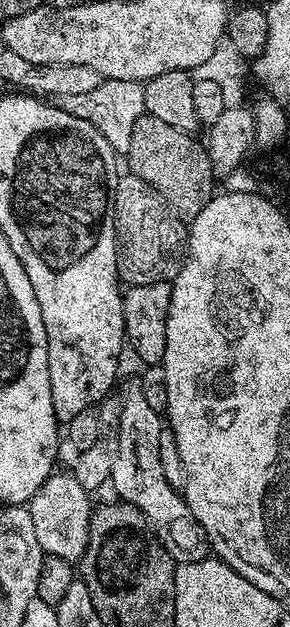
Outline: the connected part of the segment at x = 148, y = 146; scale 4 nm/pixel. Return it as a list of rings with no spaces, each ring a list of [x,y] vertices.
[[[146,113],[138,121],[130,149],[126,152],[127,170],[142,181],[154,185],[154,189],[158,189],[158,193],[162,193],[162,197],[166,197],[169,205],[182,217],[197,215],[214,194],[212,157],[205,144],[201,140],[199,143],[196,137]]]

